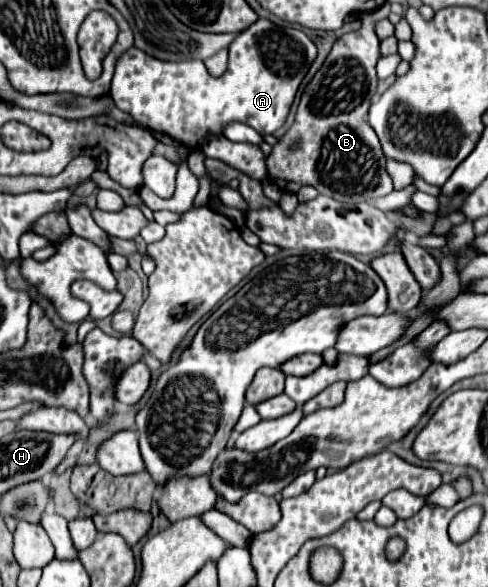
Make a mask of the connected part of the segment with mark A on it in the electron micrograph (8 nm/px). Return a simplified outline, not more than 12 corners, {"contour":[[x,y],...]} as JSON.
{"contour":[[257,19],[229,69],[137,47],[111,99],[201,151],[231,121],[287,119],[317,57],[299,29]]}

